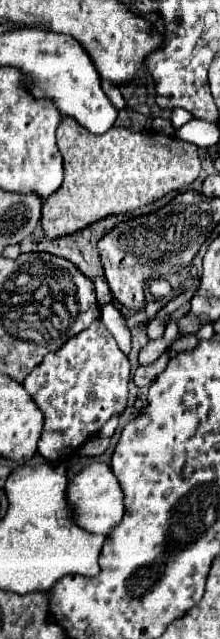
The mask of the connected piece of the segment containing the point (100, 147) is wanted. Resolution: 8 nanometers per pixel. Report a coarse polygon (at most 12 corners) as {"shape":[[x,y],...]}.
{"shape":[[58,127],[64,183],[48,239],[146,207],[200,175],[162,133]]}

